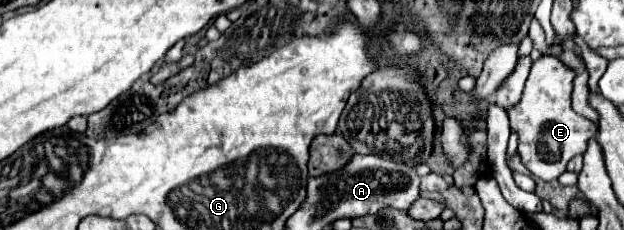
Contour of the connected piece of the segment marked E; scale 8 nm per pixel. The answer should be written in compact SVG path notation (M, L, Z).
M539 57L529 73L529 79L525 83L525 91L521 101L509 109L509 121L511 121L511 129L519 133L519 155L523 165L529 169L529 173L535 179L543 179L543 181L553 181L557 179L563 171L565 165L575 157L575 155L583 155L587 151L587 143L595 137L595 125L593 121L577 115L571 109L571 91L573 91L573 79L577 77L577 73L569 67L565 67L557 57Z

